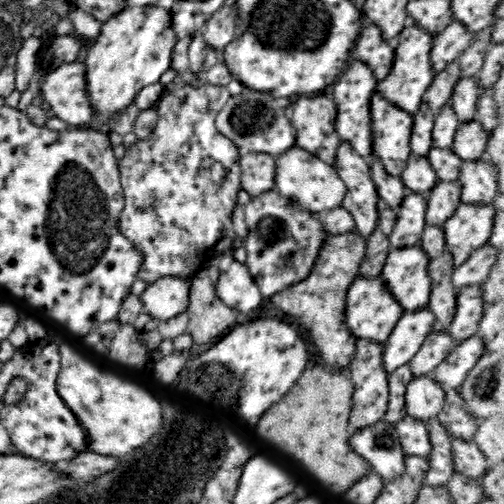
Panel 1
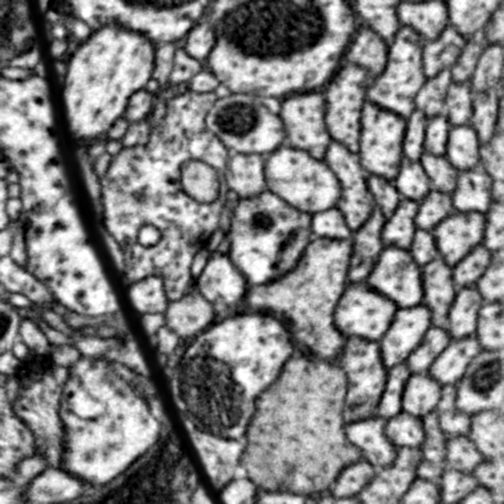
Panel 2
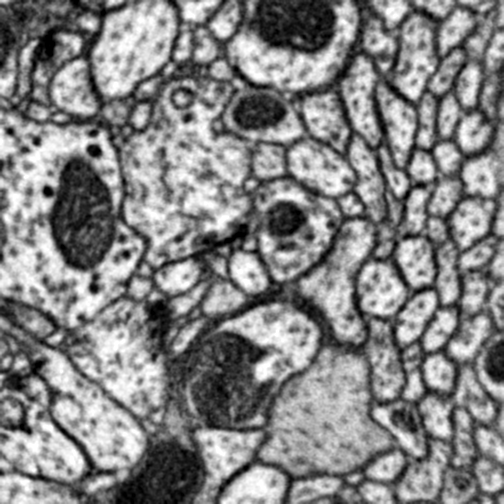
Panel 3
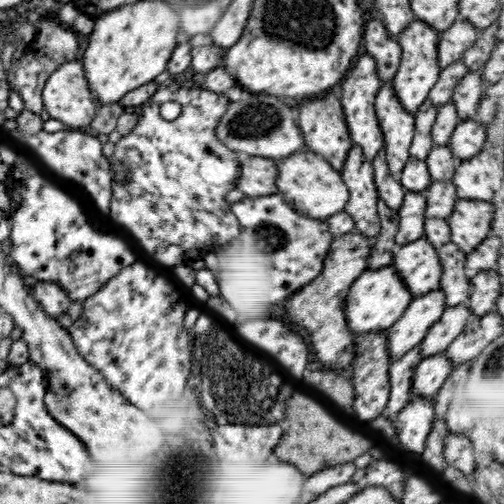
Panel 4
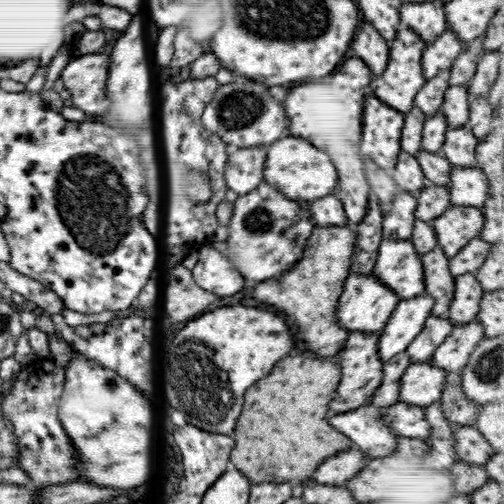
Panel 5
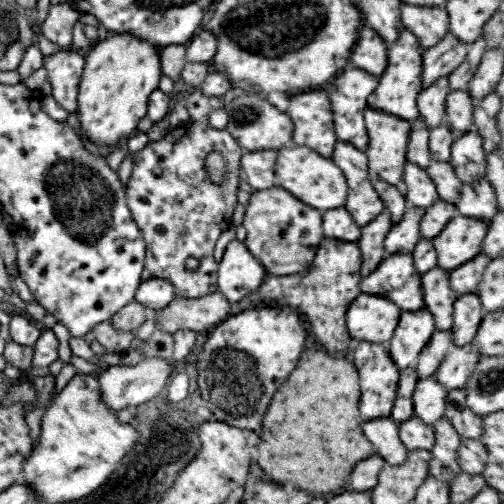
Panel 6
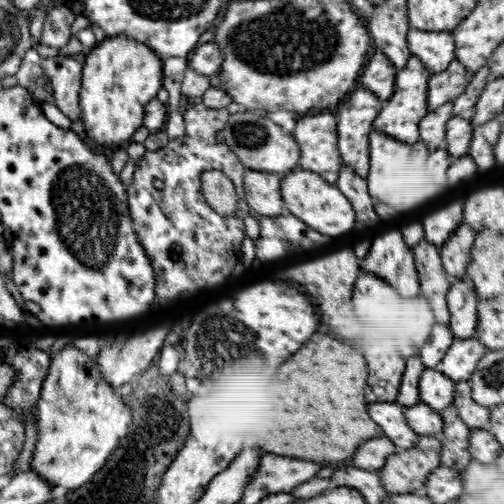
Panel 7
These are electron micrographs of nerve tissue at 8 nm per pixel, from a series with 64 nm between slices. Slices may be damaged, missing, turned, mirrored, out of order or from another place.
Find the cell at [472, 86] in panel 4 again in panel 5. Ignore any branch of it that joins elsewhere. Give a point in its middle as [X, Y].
[455, 105]

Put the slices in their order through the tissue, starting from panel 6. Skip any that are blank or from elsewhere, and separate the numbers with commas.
6, 7, 2, 5, 1, 3, 4

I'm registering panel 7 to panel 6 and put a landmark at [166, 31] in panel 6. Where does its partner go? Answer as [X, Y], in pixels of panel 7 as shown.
[162, 45]

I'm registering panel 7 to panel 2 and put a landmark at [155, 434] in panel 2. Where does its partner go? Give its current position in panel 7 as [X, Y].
[129, 423]

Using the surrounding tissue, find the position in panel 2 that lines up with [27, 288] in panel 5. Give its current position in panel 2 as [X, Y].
[28, 288]

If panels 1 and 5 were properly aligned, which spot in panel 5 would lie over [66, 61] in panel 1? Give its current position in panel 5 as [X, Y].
[91, 51]

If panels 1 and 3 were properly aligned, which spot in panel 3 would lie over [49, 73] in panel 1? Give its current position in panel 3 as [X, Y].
[51, 71]

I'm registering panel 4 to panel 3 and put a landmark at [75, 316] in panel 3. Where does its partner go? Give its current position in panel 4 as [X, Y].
[90, 285]

